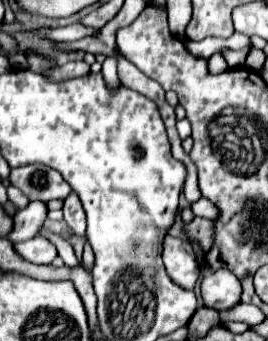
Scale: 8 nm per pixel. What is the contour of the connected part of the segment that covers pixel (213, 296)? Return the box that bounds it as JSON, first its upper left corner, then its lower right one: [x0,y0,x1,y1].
[201,270,241,312]

